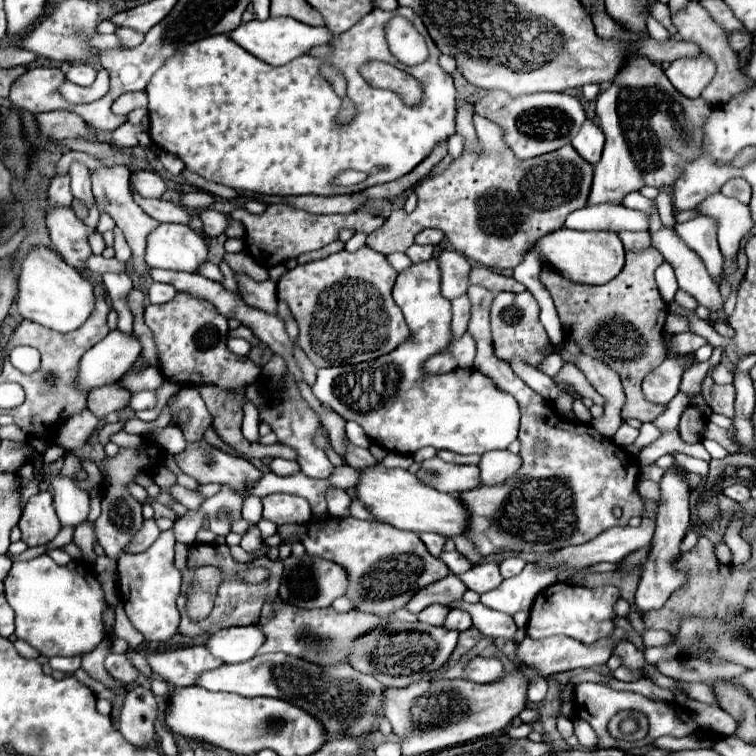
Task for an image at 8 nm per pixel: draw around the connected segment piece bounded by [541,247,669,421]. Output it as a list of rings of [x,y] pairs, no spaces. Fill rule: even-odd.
[[[655,247],[643,251],[627,249],[621,273],[609,283],[597,287],[565,281],[549,267],[543,267],[541,271],[541,283],[547,287],[555,301],[565,335],[575,339],[587,355],[603,359],[611,369],[619,373],[625,391],[625,405],[621,411],[623,419],[635,417],[641,421],[653,421],[665,411],[665,407],[645,401],[641,393],[641,383],[645,375],[665,361],[665,349],[661,349],[661,333],[669,307],[661,299],[653,277],[655,269],[661,263],[663,255]]]

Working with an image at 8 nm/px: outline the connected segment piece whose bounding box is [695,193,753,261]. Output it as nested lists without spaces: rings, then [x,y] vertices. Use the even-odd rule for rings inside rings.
[[[713,193],[705,197],[695,209],[699,211],[699,215],[713,217],[717,221],[719,249],[727,261],[733,261],[739,251],[741,237],[753,227],[749,207],[739,203],[737,199],[725,197],[723,193]]]

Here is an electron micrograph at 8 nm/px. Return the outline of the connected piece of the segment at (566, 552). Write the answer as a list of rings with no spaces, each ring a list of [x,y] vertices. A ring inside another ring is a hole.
[[[643,517],[641,527],[611,527],[589,543],[577,547],[565,547],[553,555],[541,557],[537,563],[567,563],[571,569],[583,569],[601,561],[617,563],[625,559],[629,553],[643,549],[649,545],[655,521],[651,517]]]

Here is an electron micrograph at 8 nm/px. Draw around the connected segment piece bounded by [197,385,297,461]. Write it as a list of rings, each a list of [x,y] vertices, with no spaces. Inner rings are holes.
[[[201,385],[197,387],[207,411],[213,415],[213,429],[215,433],[243,459],[253,461],[253,459],[263,459],[263,457],[283,457],[283,459],[295,459],[297,453],[293,449],[287,449],[285,445],[259,445],[259,443],[249,443],[241,435],[241,401],[235,399],[229,391],[219,389],[215,385]]]

